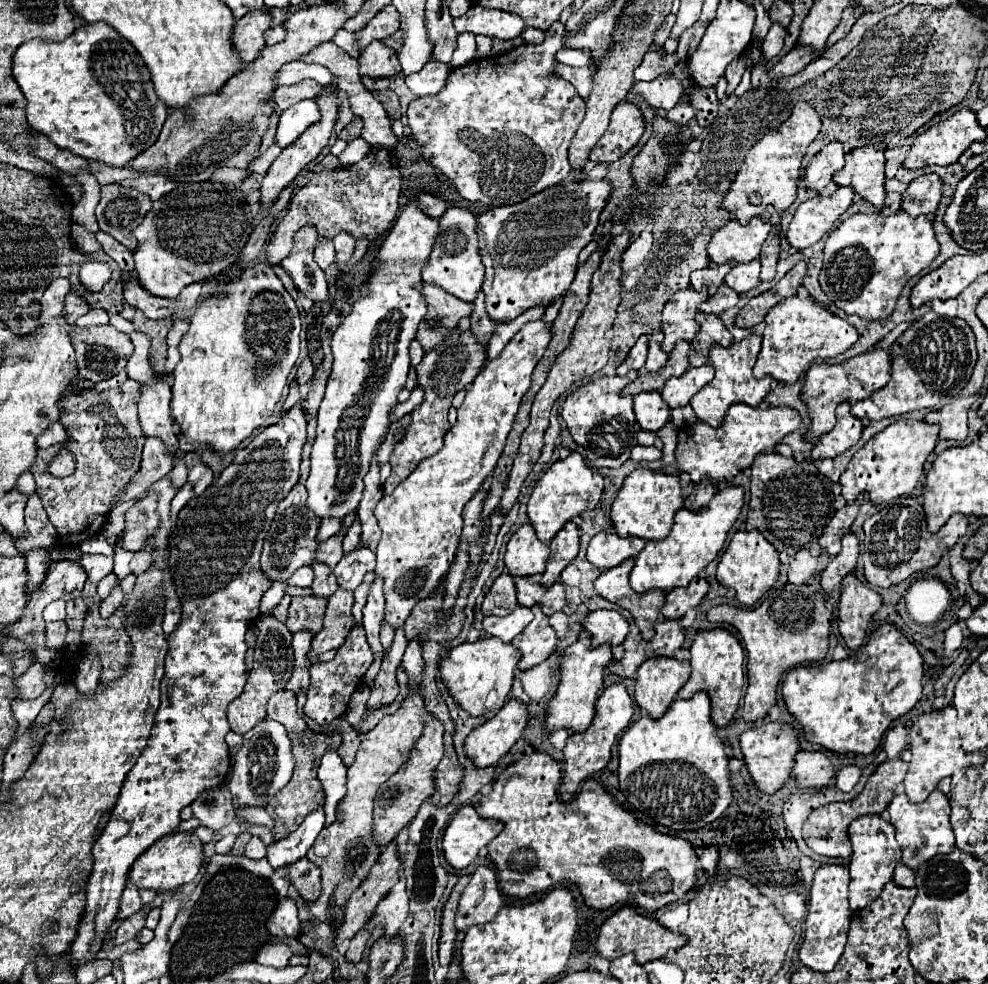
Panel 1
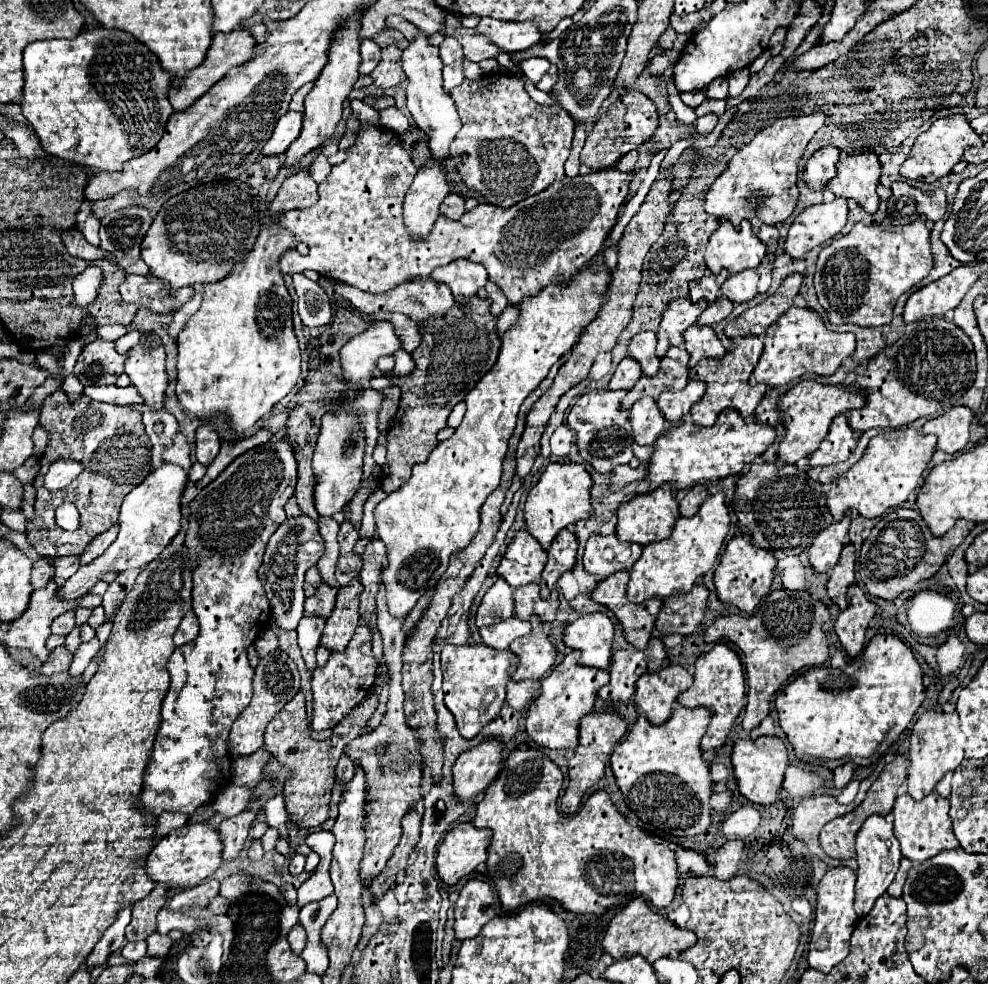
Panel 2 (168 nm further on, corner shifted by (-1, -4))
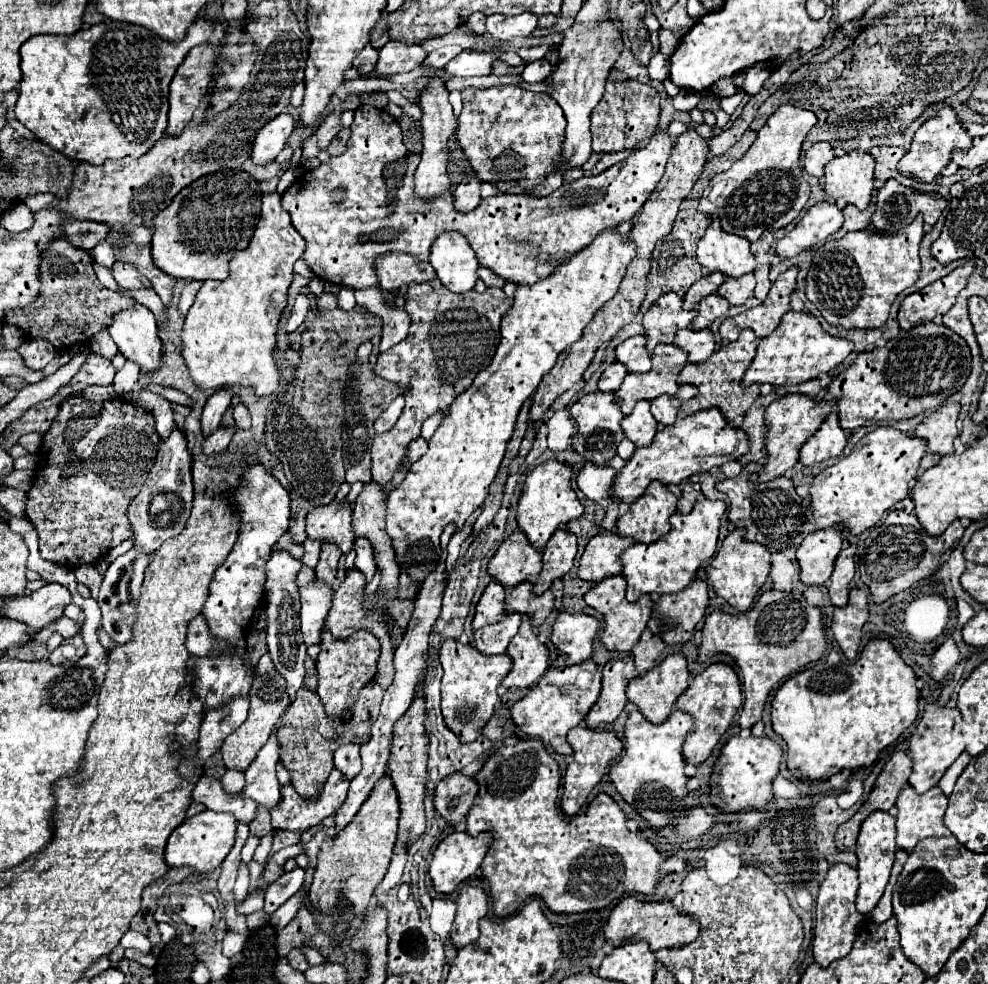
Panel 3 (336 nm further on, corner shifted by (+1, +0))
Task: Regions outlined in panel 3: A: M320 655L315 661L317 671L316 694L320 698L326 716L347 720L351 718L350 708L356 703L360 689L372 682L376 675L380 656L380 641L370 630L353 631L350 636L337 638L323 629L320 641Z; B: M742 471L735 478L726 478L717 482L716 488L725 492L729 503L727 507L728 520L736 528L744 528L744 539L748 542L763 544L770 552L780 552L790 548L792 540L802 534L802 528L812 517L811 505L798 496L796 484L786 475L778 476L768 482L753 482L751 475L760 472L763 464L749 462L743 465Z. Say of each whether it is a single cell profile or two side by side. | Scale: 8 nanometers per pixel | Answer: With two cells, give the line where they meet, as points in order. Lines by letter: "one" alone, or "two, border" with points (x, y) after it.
A: one
B: one

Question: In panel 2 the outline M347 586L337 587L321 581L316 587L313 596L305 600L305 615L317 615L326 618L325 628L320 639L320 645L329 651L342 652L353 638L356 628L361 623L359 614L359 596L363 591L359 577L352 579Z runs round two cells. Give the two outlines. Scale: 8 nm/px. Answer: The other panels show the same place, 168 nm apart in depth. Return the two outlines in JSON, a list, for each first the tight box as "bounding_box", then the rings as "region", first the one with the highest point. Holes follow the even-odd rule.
[{"bounding_box":[320,577,363,652],"region":[[[359,577],[352,579],[347,586],[339,587],[336,598],[336,603],[332,609],[332,614],[327,618],[320,645],[329,651],[342,652],[353,638],[356,628],[361,623],[361,616],[359,614],[359,596],[363,591],[362,584]]]},{"bounding_box":[305,581,339,618],"region":[[[321,581],[316,587],[315,594],[305,600],[305,615],[317,615],[329,618],[336,603],[339,587]]]}]

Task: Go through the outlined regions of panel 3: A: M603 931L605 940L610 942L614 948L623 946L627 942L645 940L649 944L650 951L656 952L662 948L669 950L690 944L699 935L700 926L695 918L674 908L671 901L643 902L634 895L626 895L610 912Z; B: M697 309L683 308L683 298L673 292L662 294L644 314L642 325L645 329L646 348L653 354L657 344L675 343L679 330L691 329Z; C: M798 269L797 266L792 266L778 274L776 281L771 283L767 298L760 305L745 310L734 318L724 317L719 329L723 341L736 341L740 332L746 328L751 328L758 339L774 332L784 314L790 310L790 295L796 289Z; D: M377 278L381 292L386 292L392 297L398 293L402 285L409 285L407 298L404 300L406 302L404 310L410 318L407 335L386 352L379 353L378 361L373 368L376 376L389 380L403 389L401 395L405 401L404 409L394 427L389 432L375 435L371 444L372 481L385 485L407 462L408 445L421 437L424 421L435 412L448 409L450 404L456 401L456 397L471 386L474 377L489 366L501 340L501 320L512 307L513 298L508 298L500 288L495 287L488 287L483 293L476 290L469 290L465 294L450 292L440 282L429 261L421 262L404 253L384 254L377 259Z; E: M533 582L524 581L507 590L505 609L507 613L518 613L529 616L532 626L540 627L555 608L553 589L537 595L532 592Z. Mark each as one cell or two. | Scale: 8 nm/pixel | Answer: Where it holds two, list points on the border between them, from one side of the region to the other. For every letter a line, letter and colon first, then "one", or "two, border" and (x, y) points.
A: one
B: one
C: one
D: two, border (437, 277), (428, 281), (412, 282), (409, 285)
E: one

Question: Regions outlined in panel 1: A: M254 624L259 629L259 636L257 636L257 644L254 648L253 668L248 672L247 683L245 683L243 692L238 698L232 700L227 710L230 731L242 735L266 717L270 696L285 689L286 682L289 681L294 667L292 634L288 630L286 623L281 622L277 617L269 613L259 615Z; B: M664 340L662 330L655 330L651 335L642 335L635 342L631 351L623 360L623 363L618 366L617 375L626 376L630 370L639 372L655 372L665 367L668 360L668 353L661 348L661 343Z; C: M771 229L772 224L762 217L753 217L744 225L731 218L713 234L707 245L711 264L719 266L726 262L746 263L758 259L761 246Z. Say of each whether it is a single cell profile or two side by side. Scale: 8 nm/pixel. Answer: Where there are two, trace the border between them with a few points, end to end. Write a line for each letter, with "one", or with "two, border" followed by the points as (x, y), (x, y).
A: one
B: two, border (649, 335), (647, 354), (643, 364), (644, 369)
C: one

